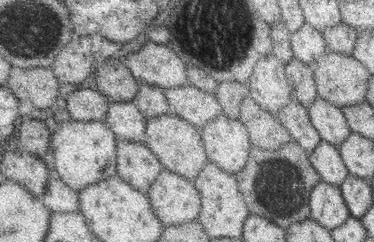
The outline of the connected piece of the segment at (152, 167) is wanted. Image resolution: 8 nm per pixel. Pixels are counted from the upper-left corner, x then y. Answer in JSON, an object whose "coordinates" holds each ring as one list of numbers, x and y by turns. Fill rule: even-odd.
{"coordinates":[[117,139,115,155,116,175,136,189,148,191,162,171,162,163,145,143]]}

